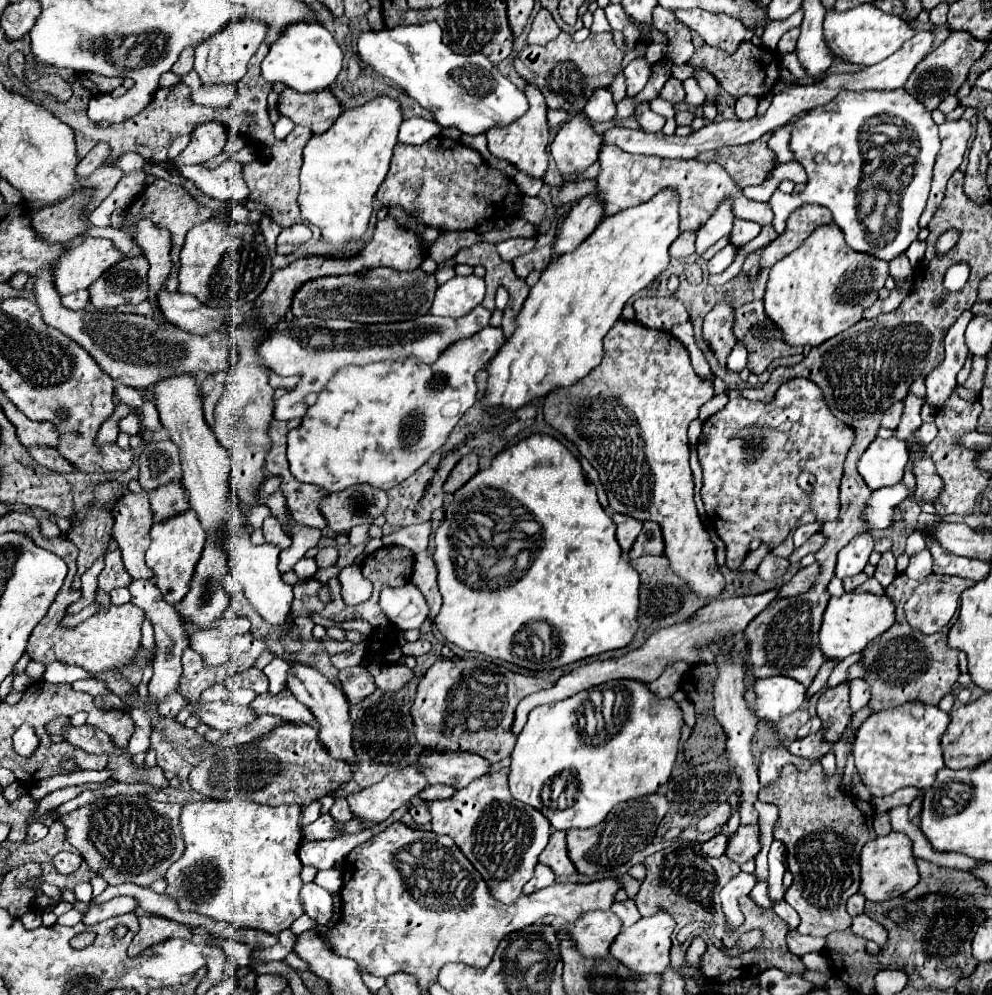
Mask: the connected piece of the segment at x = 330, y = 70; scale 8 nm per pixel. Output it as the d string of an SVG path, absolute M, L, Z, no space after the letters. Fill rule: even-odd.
M293 23L271 43L269 53L261 61L261 77L269 83L281 81L291 89L311 93L327 89L339 75L341 63L343 51L325 27L321 27L319 23Z

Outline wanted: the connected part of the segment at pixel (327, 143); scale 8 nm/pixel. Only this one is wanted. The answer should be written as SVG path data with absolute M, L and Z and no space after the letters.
M377 97L359 109L341 113L323 135L313 135L307 141L301 167L301 217L319 227L329 243L343 245L367 231L373 213L371 203L389 171L401 121L399 103Z

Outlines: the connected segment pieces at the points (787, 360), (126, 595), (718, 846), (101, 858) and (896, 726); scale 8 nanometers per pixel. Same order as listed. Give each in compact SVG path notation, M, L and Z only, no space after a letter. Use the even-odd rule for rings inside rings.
M793 355L789 357L783 357L779 359L775 359L768 367L768 371L772 372L774 369L776 369L779 366L793 366L797 363L800 363L804 359L804 355Z
M126 587L114 589L109 593L113 605L122 605L130 602L131 595Z
M717 833L713 839L705 841L705 843L701 845L701 849L703 849L703 853L705 853L705 855L721 857L721 855L725 853L725 849L727 849L727 837L725 837L723 833Z
M119 795L95 799L59 821L67 829L65 839L79 849L89 869L99 873L109 885L135 883L149 887L155 879L163 879L165 871L183 855L179 813L181 805L165 805L145 795Z
M919 701L903 703L893 709L873 713L857 731L853 757L863 785L873 797L885 797L903 787L927 789L939 769L945 767L941 735L949 725L949 713Z

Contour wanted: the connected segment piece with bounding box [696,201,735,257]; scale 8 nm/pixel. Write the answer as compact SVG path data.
M723 201L721 207L715 211L715 215L697 231L696 253L699 257L719 239L731 233L731 229L733 229L733 219L735 219L735 217L731 215L729 203Z

